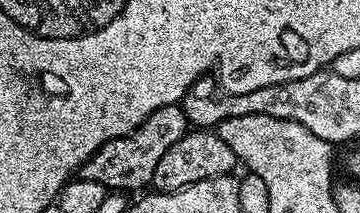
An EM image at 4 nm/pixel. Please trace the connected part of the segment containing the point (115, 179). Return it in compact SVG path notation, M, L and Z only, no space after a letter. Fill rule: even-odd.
M180 104L163 106L152 112L130 135L110 140L86 164L81 165L80 175L104 181L109 172L108 183L113 186L133 184L137 176L142 176L145 182L152 181L155 166L159 166L159 158L163 158L163 154L167 154L167 150L171 150L171 146L175 146L175 142L179 142L179 138L183 138L190 128L189 119L183 114Z

